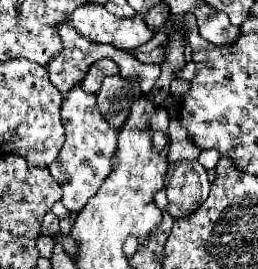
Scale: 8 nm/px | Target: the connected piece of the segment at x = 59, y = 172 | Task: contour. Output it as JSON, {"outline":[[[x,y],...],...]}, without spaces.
{"outline":[[[74,86],[74,90],[70,90],[68,98],[62,102],[62,124],[66,128],[66,142],[58,158],[48,166],[48,170],[64,192],[62,204],[72,212],[80,212],[86,206],[88,198],[98,192],[112,170],[110,160],[116,150],[118,130],[110,128],[108,122],[102,118],[96,106],[96,96],[86,94],[80,86]]]}

